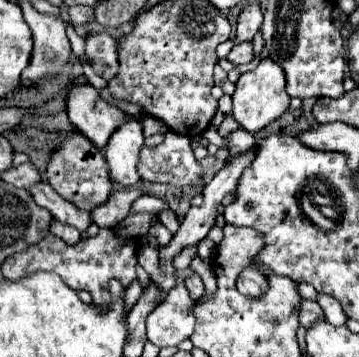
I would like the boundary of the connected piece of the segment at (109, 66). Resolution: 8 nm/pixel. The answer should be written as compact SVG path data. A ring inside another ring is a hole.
M95 33L87 37L85 45L87 59L91 61L97 75L111 81L117 75L117 41L109 33Z

